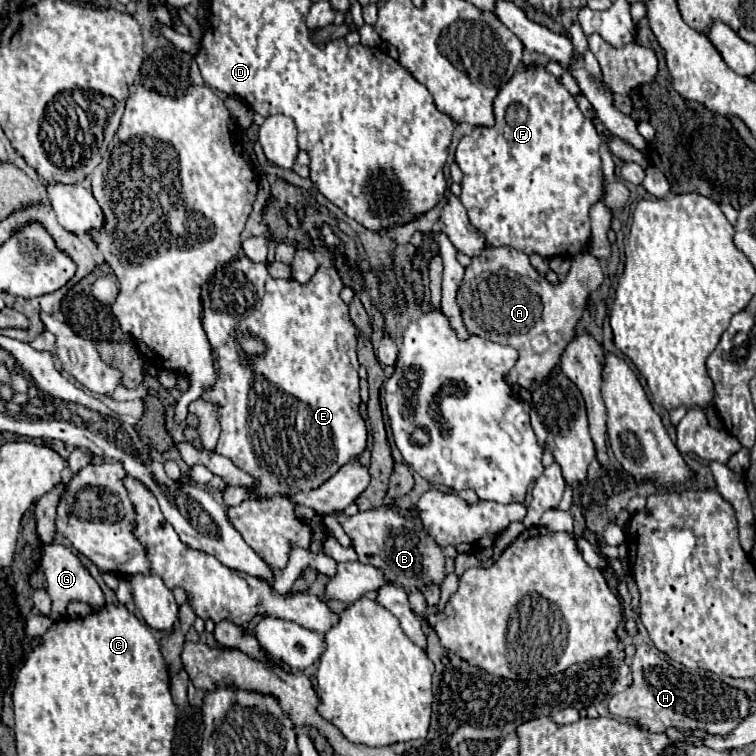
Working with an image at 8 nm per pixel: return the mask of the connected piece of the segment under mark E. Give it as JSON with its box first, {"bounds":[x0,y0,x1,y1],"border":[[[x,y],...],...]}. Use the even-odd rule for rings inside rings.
{"bounds":[202,258,368,570],"border":[[[242,258],[232,262],[232,274],[228,268],[228,274],[220,282],[220,304],[214,310],[204,308],[202,314],[202,324],[218,366],[218,382],[202,398],[220,406],[222,434],[216,452],[258,478],[260,486],[254,492],[270,496],[270,500],[244,500],[240,506],[228,510],[228,518],[264,562],[282,570],[288,562],[290,548],[308,548],[312,536],[312,530],[294,516],[294,502],[286,494],[320,486],[366,448],[368,430],[358,412],[360,364],[356,360],[356,328],[350,322],[348,306],[340,298],[344,282],[336,268],[318,268],[310,282],[302,286],[296,280],[274,280],[264,264]],[[246,334],[256,342],[252,352],[246,350]]]}

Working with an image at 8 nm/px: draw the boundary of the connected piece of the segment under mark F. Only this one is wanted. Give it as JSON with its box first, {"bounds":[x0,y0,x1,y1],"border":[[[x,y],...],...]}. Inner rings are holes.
{"bounds":[456,64,604,258],"border":[[[522,64],[516,70],[516,74],[500,88],[500,94],[496,96],[494,116],[496,116],[494,128],[474,128],[472,134],[464,136],[456,148],[456,164],[460,166],[460,170],[464,174],[460,200],[462,200],[464,208],[468,210],[470,222],[486,234],[488,244],[494,248],[510,246],[510,248],[520,250],[524,254],[540,254],[544,258],[554,258],[554,256],[572,258],[578,252],[584,252],[588,248],[588,240],[590,240],[590,216],[588,216],[588,212],[604,194],[604,190],[602,190],[602,164],[600,164],[600,138],[598,138],[594,124],[584,118],[584,114],[580,112],[580,108],[576,104],[576,98],[562,86],[560,78],[548,74],[548,70],[542,64],[530,64],[530,66]]]}

